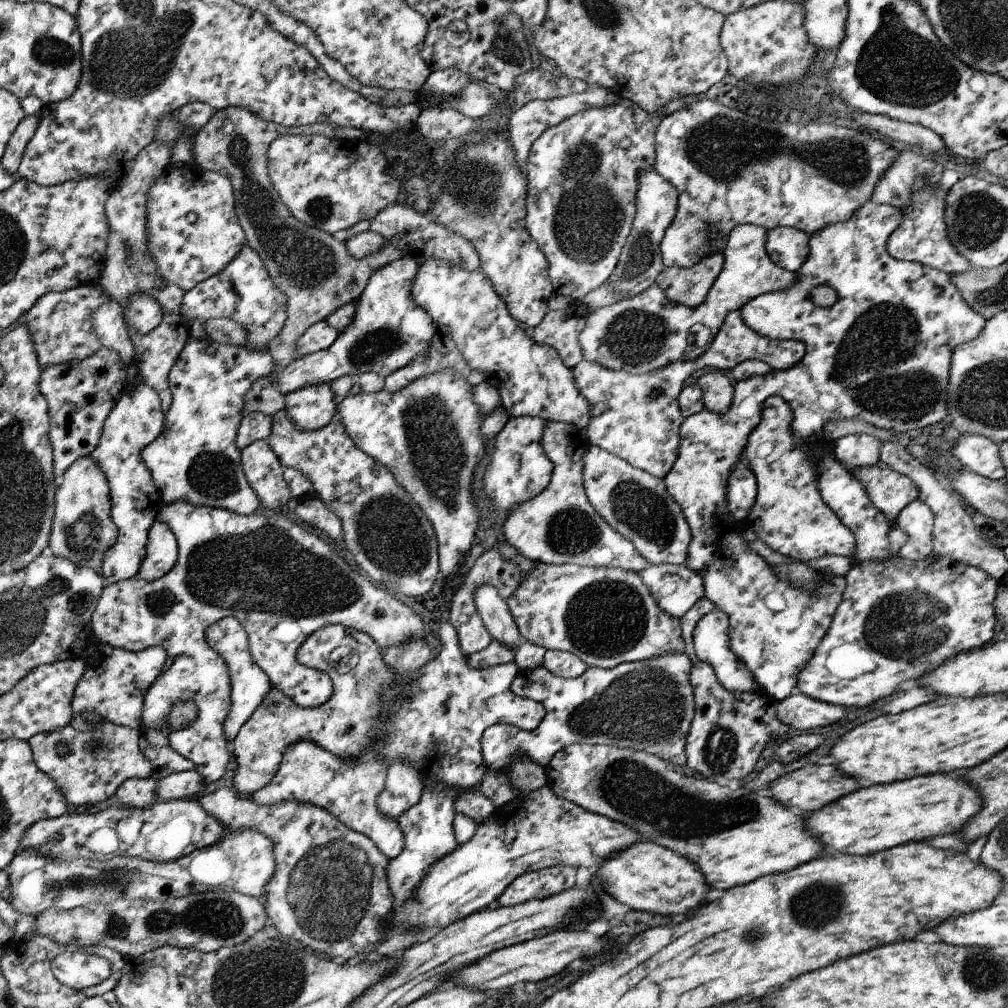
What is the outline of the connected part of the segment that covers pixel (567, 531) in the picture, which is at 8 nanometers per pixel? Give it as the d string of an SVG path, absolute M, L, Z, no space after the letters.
M550 421L542 433L540 445L553 463L553 474L541 493L507 511L499 530L505 542L532 563L552 565L575 563L595 568L619 567L628 571L640 571L649 566L648 560L639 554L632 542L610 527L586 499L585 487L582 485L582 458L590 444L585 429L559 421Z

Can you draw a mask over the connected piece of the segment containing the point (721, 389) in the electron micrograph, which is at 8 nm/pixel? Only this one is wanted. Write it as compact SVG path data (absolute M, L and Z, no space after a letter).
M710 370L697 379L696 385L702 394L702 403L709 412L723 414L731 404L734 387L728 377L719 370Z

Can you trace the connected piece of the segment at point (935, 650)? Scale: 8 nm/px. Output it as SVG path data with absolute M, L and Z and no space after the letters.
M898 554L887 559L876 560L853 560L852 567L844 574L846 587L844 588L841 602L835 609L831 624L826 630L821 642L815 648L813 656L807 664L799 671L796 678L796 686L800 692L812 699L826 702L827 704L844 706L847 708L863 708L872 702L887 698L894 692L901 682L907 680L917 680L925 673L935 670L943 661L954 657L956 654L965 653L982 647L983 644L990 642L993 638L993 631L996 618L994 617L993 599L995 598L997 581L989 576L984 570L973 565L968 565L949 557L940 557L929 554L924 559L905 560Z

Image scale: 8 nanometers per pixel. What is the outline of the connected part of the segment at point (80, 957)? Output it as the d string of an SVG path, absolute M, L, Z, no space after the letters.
M65 951L50 962L50 971L62 985L81 991L105 980L110 973L110 962L83 952Z

